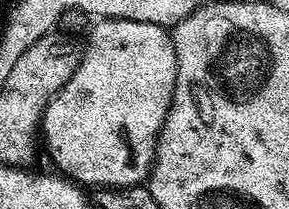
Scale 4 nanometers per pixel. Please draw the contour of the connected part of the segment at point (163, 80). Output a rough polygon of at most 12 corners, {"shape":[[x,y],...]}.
{"shape":[[167,27],[89,31],[42,130],[63,175],[147,181],[176,84]]}

